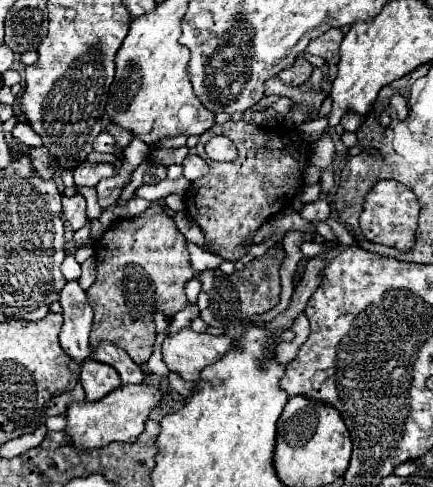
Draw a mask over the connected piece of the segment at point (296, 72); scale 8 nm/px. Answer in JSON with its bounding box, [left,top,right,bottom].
[279,57,311,87]

